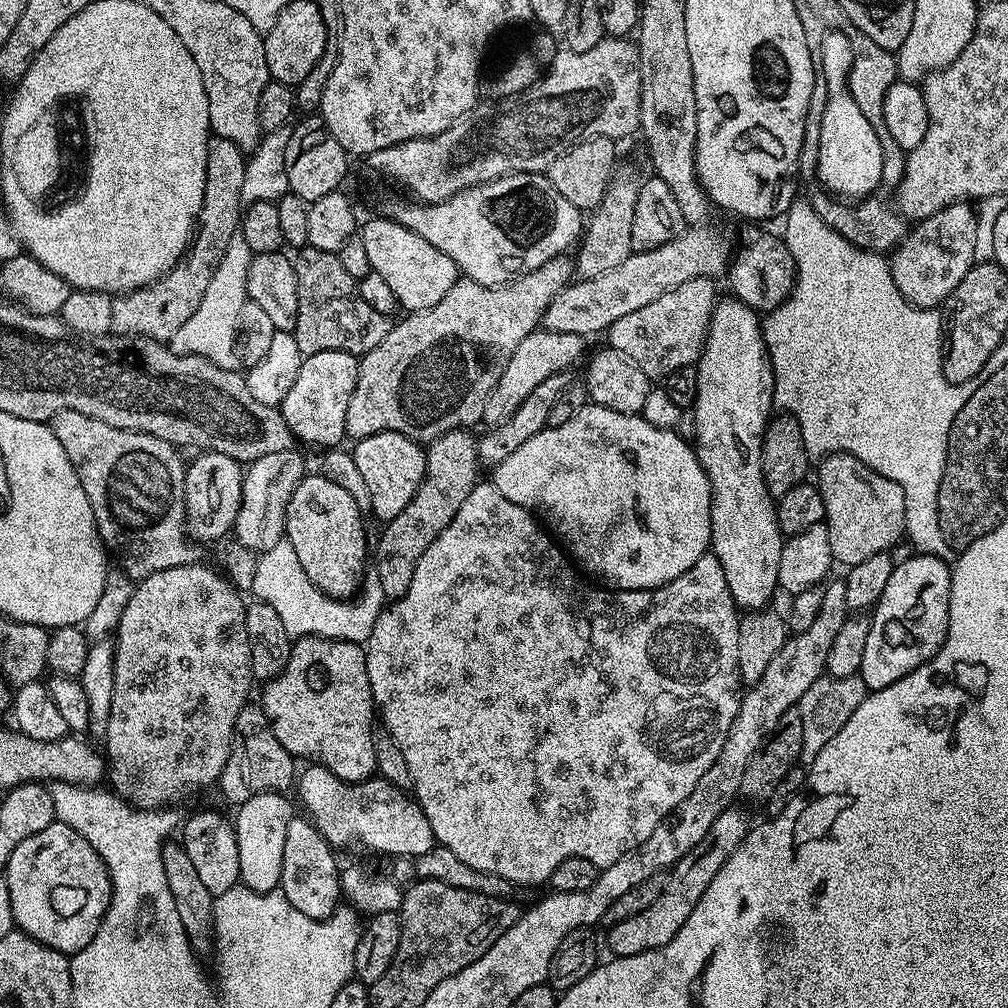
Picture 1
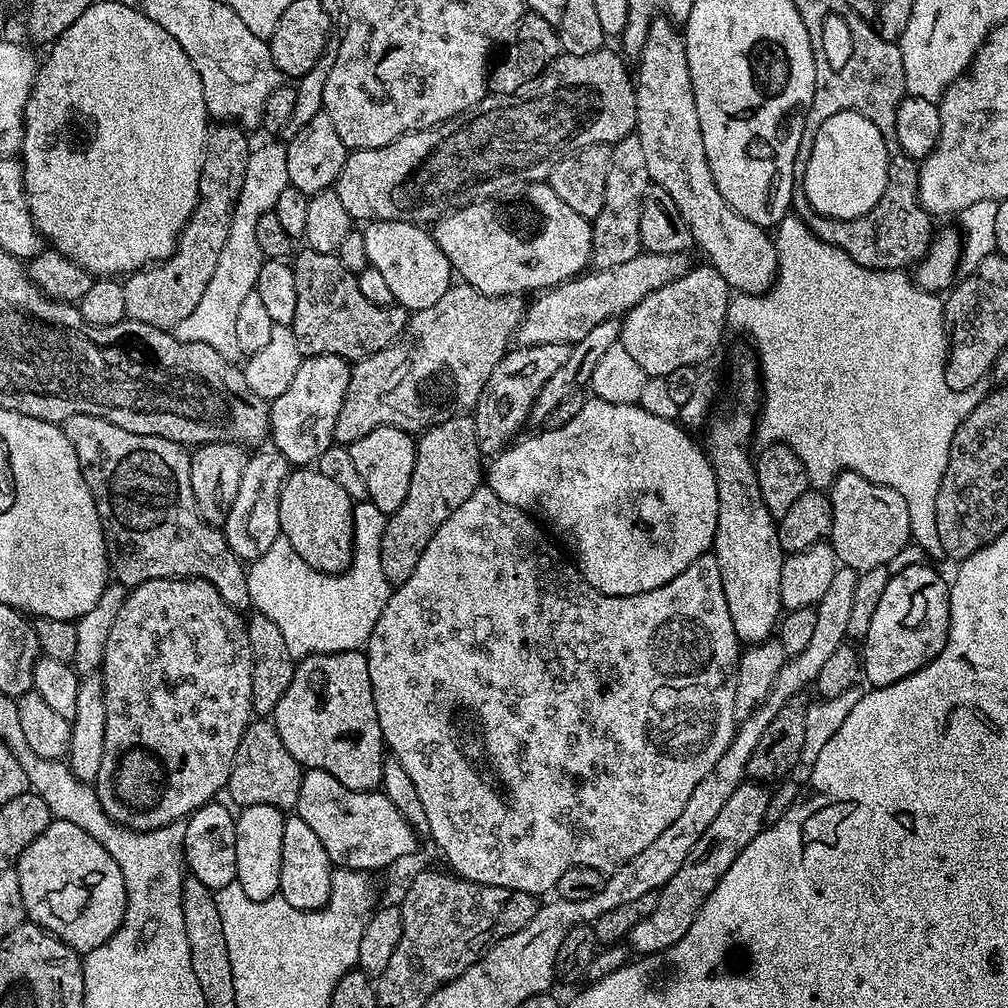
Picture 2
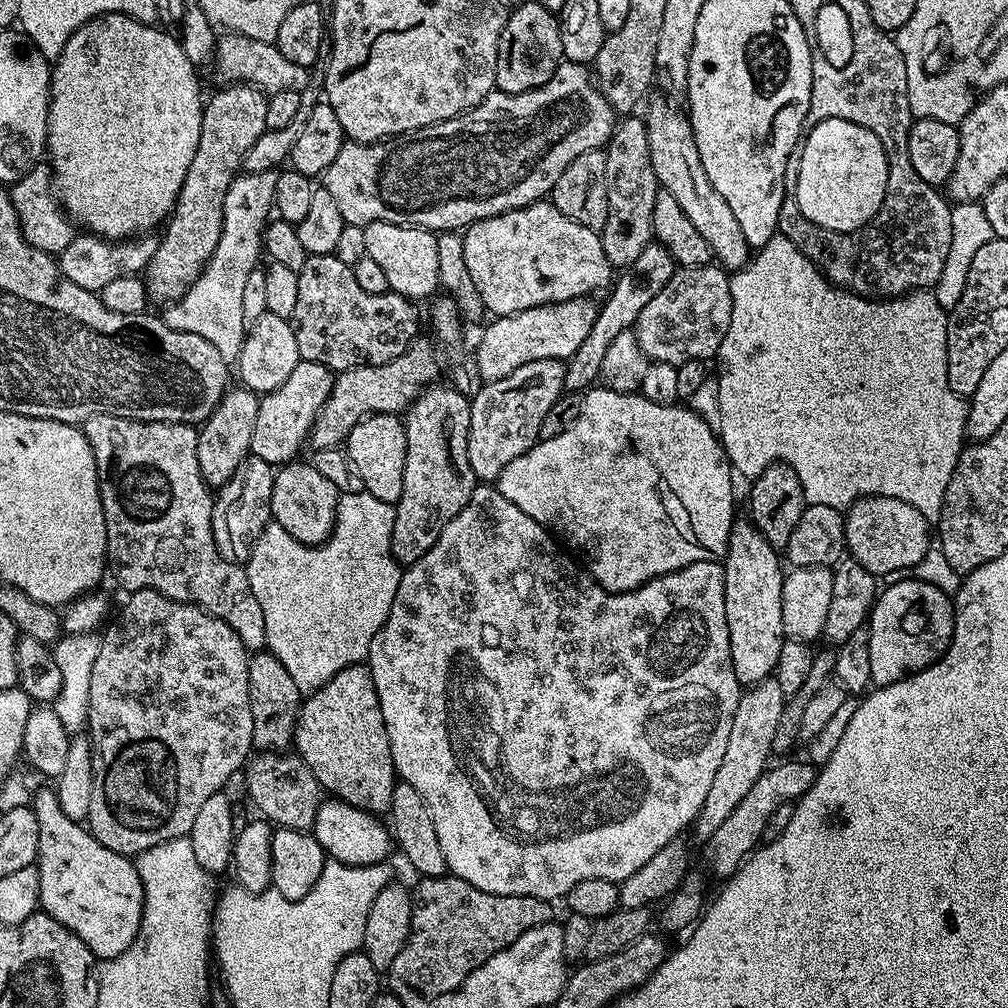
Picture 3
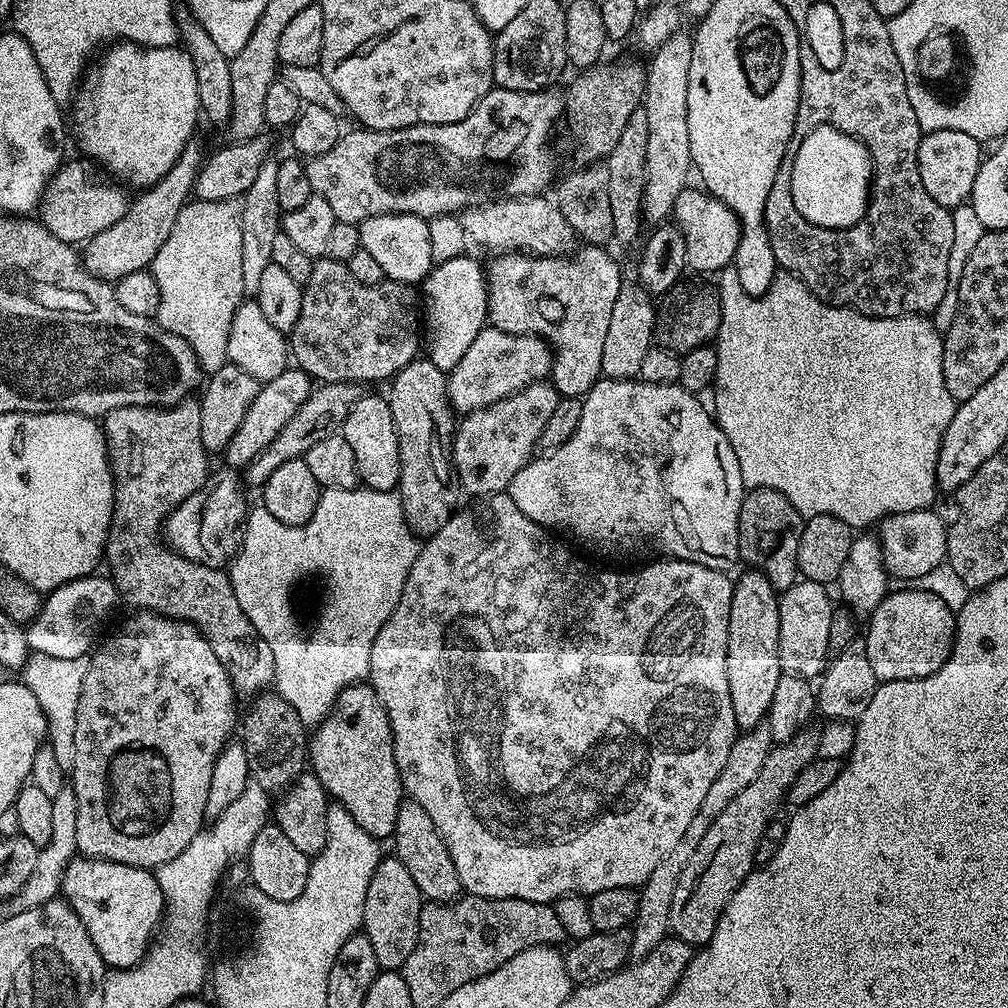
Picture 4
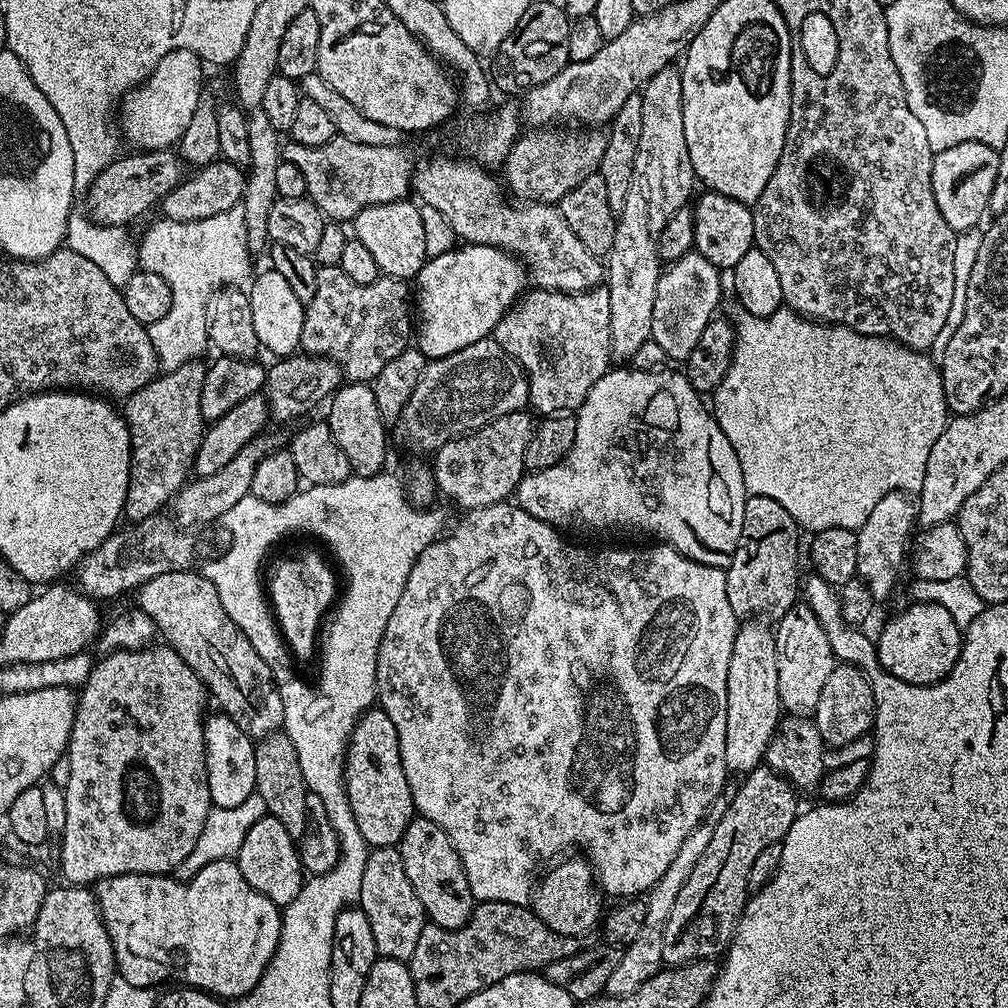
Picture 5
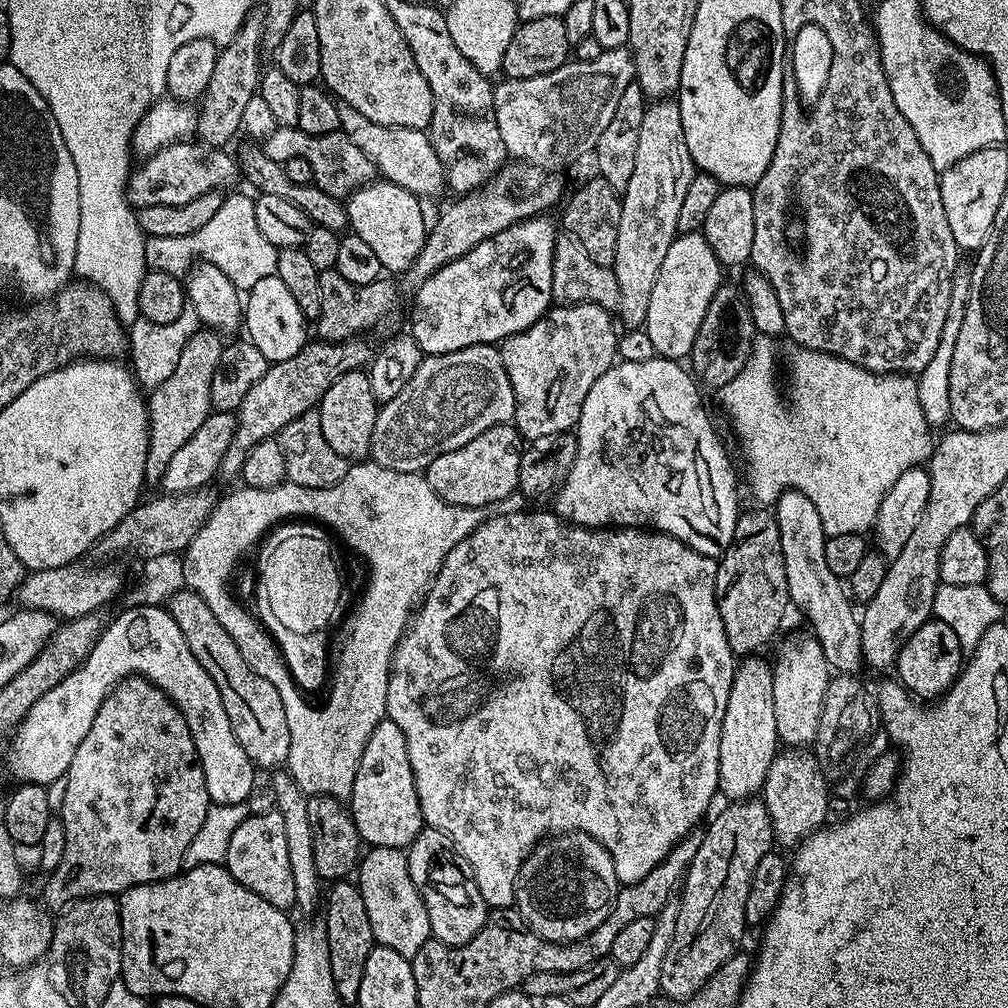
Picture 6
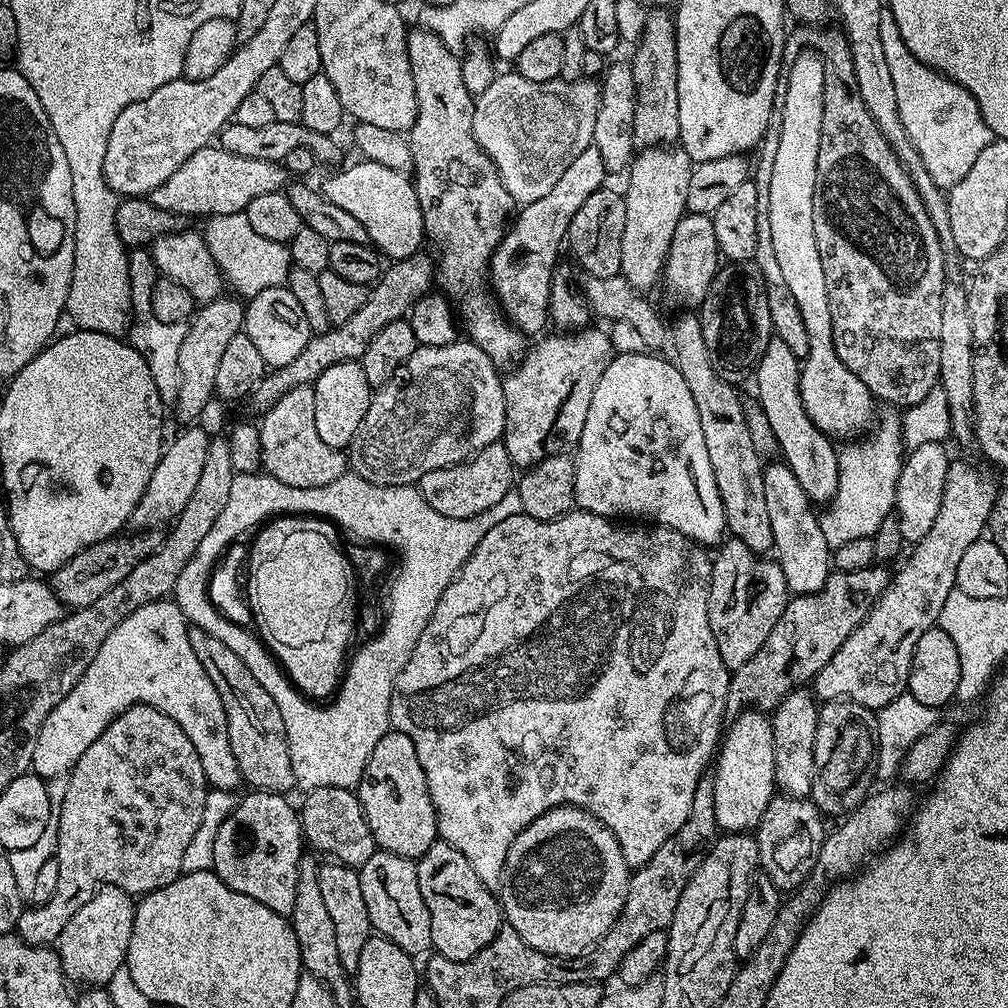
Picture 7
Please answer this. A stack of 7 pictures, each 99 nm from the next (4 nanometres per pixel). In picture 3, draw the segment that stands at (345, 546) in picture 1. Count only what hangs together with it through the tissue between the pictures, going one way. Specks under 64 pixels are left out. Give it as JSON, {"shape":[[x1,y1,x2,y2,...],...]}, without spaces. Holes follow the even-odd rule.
{"shape":[[293,462,275,469,274,490,270,494,272,520,303,544,323,544,332,534,336,521,338,493,330,482,310,462]]}

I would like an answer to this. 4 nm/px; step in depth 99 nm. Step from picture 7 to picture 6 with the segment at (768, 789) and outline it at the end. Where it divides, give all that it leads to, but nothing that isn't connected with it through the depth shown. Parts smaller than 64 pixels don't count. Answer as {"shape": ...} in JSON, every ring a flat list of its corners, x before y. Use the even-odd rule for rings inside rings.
{"shape":[[759,655,745,656,737,663,736,673,730,686,730,698,726,702,726,714,722,722,722,734,718,746,718,789,725,801,739,802,755,797,763,789,766,782,766,770,770,770,770,762,778,755,776,723,774,722,774,682,772,681,773,665,759,660]]}

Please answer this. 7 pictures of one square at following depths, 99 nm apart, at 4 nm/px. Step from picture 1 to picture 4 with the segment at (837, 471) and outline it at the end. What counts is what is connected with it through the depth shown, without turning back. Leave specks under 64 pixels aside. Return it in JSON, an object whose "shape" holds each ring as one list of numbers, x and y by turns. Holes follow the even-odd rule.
{"shape":[[936,510,923,512,896,512,879,521,878,539,880,551,889,577,907,582,910,578,922,578,945,563,948,555,948,529,946,520]]}

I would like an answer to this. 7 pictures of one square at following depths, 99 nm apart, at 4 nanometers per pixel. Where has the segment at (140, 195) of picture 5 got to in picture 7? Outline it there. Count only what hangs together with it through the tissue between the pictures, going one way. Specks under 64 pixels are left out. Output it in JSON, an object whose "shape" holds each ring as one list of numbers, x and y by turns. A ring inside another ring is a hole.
{"shape":[[209,146,190,154,190,158,186,158,186,162,182,162,182,166,178,166,178,170,162,182,162,186,152,191,150,199,158,210,166,210,176,216,211,218,243,212,252,199,259,198,261,194,281,191,289,180,283,163,262,158,242,158,219,146]]}

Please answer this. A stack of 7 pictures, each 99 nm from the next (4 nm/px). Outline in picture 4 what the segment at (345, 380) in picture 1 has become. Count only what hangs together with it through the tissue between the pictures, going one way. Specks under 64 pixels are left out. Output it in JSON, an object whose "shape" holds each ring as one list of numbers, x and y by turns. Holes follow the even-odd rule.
{"shape":[[288,366,272,381,261,383,258,398,250,402,250,410,246,410,246,418,242,418,242,426,238,426,234,438,230,438,230,442,224,447,222,459,237,470,247,468,251,460,258,458,260,452,266,450,270,442,274,442,278,430,282,430,282,426,286,426,286,422,294,418,298,406,302,406,302,402,306,402,306,398,313,391,312,377,307,376,302,369,295,366]]}

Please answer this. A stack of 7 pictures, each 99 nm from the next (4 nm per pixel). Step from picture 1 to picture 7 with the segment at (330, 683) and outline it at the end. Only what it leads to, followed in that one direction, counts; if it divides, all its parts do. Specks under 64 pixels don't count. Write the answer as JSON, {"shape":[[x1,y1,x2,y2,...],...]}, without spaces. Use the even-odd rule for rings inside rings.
{"shape":[[390,730,374,746,374,754,370,754,358,785,358,795,377,849,415,862,438,838,436,811,426,774,422,762,418,762,418,750,414,750,414,742,406,733]]}

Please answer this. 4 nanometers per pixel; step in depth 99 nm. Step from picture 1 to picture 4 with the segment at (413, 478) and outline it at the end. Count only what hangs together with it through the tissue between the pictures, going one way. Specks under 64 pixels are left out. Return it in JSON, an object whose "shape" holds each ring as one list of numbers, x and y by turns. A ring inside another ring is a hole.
{"shape":[[361,394,346,418,342,434,350,442,354,466,360,475,360,484,370,490,392,490,400,483,400,455,398,434,394,430,394,414,390,414,387,399]]}

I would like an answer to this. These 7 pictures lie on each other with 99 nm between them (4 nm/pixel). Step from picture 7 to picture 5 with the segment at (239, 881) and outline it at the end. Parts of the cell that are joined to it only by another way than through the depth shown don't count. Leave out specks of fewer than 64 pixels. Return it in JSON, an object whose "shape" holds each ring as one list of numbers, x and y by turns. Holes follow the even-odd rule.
{"shape":[[267,815,254,822,254,826,246,830,246,839,234,859,242,878,246,878,246,882,250,882,250,886,254,886,258,894,266,894,270,902,283,906,298,898,298,890,302,890,306,873,300,864,297,841,292,840,290,834,286,834,286,826,282,826,278,818]]}

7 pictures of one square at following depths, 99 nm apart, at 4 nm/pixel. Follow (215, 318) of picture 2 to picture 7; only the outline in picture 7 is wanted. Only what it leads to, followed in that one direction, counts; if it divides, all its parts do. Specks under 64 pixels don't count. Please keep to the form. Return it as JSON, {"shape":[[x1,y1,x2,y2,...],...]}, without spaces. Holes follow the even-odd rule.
{"shape":[[243,212,213,216,202,228,202,235,209,246,214,262,226,277,227,283,244,284,245,297,251,298,262,294,267,288,278,288,288,283,288,271,294,267,287,244,270,242,262,238,250,226]]}

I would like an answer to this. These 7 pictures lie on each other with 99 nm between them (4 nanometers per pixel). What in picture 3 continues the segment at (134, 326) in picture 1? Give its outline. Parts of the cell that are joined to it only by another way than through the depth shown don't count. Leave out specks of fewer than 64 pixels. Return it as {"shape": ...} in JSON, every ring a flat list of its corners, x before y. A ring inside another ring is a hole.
{"shape":[[241,82,229,83,209,100,207,97,194,162,190,162,190,170,186,170,182,190,176,196,176,207,167,217,164,237,159,237,154,258,150,258,142,273,148,295,153,301,181,300,214,254,218,238,222,236,226,190,241,171,250,146,254,146,266,130,267,105,268,96,265,93]]}

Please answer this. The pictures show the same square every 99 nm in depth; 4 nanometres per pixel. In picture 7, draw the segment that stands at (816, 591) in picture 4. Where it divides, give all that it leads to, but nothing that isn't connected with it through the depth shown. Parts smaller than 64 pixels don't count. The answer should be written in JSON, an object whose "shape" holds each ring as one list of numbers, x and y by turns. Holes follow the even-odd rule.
{"shape":[[793,690,789,696,785,696,770,716,772,733,774,734,774,770,776,771,776,786,781,793,790,796,808,798,812,795,812,779,816,773,814,766,814,742,816,741,816,718,818,704,811,691]]}

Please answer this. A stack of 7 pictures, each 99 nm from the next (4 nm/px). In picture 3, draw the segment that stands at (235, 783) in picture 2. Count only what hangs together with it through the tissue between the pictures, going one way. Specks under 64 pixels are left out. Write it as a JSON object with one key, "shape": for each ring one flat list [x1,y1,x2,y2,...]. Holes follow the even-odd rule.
{"shape":[[260,752,249,759,243,769,244,784,248,787,248,796,256,803,256,808,265,821,271,822,276,828,289,828,299,832,307,832,314,826,314,818,318,814,322,803,322,789,310,766,295,754,281,754,279,752]]}

